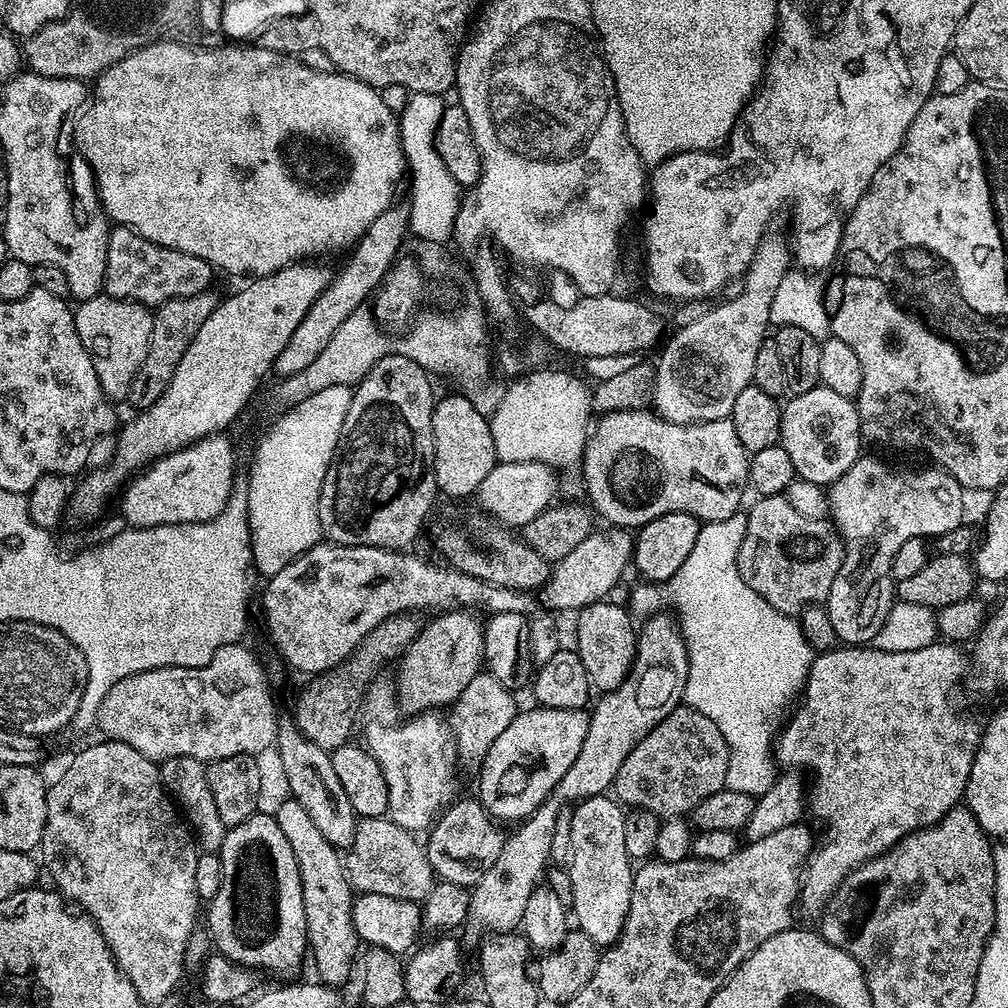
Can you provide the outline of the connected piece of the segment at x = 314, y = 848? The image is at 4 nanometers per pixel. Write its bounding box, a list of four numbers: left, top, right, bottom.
[274,798,360,987]

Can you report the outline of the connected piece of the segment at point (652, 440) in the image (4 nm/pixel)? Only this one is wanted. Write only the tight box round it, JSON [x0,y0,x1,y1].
[582,408,750,530]

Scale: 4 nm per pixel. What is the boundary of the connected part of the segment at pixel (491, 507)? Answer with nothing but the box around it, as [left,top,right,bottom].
[475,460,557,530]

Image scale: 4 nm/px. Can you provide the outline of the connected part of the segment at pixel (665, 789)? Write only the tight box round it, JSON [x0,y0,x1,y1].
[615,706,731,818]

